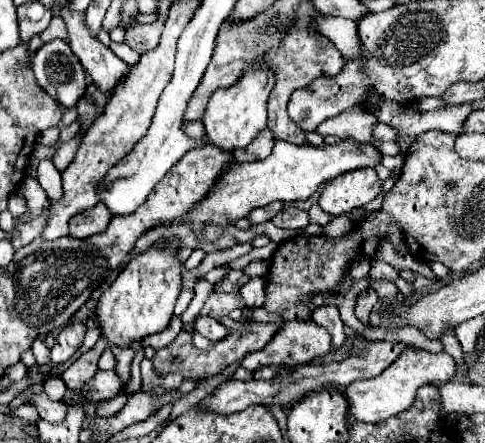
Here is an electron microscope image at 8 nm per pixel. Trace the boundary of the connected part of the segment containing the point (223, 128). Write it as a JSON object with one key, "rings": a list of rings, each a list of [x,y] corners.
{"rings":[[[253,58],[249,62],[249,70],[243,72],[243,76],[229,86],[227,90],[215,90],[209,98],[207,112],[203,116],[203,124],[207,130],[207,136],[211,138],[211,144],[223,148],[223,150],[235,150],[245,148],[251,144],[251,140],[267,128],[267,100],[271,94],[271,88],[275,88],[275,70],[271,70],[269,62],[263,58]]]}

